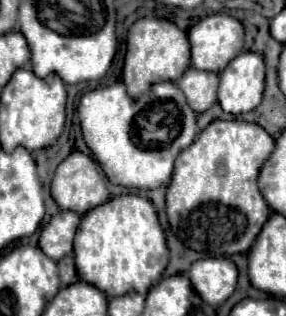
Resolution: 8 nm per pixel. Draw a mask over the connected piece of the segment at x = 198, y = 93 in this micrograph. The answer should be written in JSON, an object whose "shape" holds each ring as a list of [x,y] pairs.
{"shape":[[[189,67],[181,79],[177,81],[179,89],[185,93],[187,103],[195,113],[207,111],[215,99],[217,99],[217,87],[219,87],[219,75],[213,71],[199,71],[195,67]]]}

